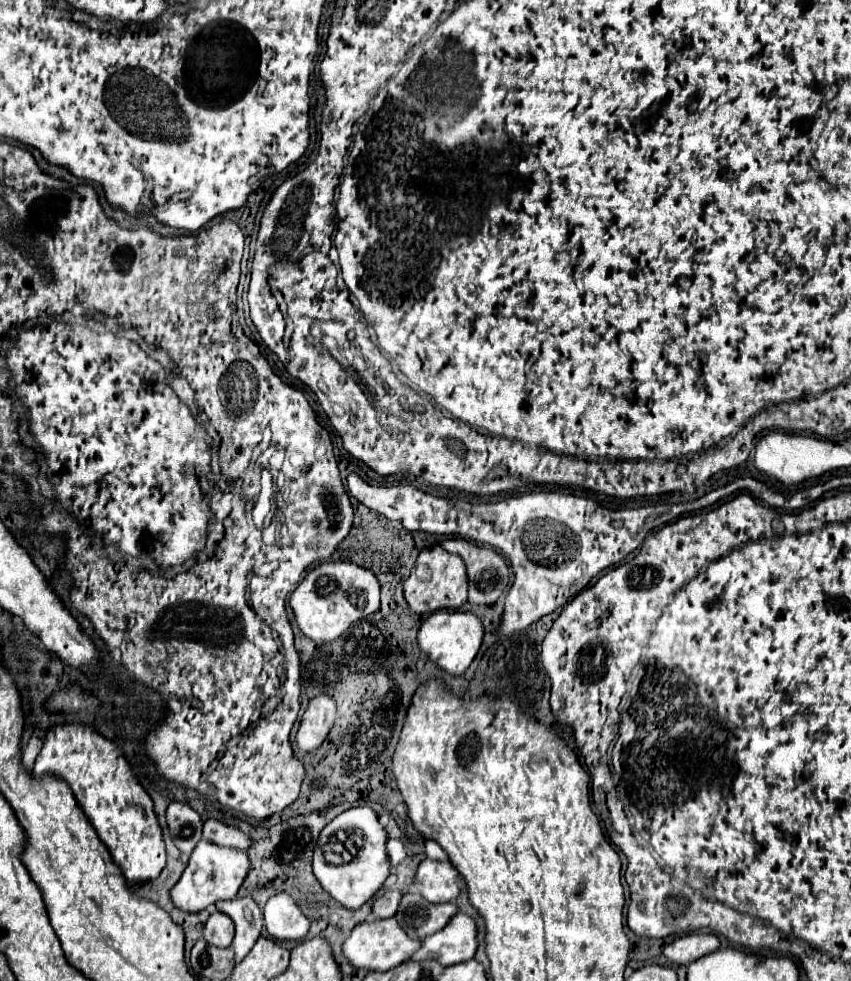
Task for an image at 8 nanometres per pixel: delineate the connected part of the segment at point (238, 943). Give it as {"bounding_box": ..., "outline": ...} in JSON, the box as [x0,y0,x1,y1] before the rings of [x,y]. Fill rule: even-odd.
{"bounding_box":[215,896,261,964],"outline":[[[249,896],[221,900],[215,906],[219,912],[225,912],[235,922],[235,938],[231,942],[231,948],[235,952],[235,964],[239,964],[251,952],[261,934],[261,910]]]}

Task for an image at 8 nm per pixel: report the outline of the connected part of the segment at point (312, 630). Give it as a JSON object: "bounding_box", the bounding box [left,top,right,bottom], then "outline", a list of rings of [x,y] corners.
{"bounding_box":[289,562,379,644],"outline":[[[325,562],[313,568],[289,598],[297,626],[305,636],[317,644],[337,640],[353,622],[377,612],[379,608],[379,582],[377,578],[353,562]]]}

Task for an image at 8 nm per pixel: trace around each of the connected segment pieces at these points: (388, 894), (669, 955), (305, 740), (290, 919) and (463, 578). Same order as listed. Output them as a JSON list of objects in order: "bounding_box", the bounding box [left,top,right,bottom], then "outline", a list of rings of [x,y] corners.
[{"bounding_box":[371,890,401,918],"outline":[[[385,890],[383,896],[377,896],[375,898],[373,908],[371,908],[371,914],[375,918],[391,918],[391,916],[395,916],[395,912],[399,908],[399,900],[401,900],[401,894],[399,892]]]},{"bounding_box":[663,932,719,964],"outline":[[[693,932],[675,938],[669,946],[665,946],[663,954],[669,962],[673,964],[691,964],[699,960],[705,954],[711,954],[719,948],[719,938],[715,934],[705,934],[705,932]]]},{"bounding_box":[297,696,335,752],"outline":[[[317,696],[309,702],[299,730],[297,730],[297,746],[303,752],[317,750],[325,736],[329,734],[335,720],[335,702],[329,696]]]},{"bounding_box":[265,896,309,940],"outline":[[[273,896],[265,904],[265,928],[277,940],[301,940],[309,932],[309,920],[291,896]]]},{"bounding_box":[403,546,467,614],"outline":[[[439,546],[421,550],[411,570],[411,576],[405,580],[403,594],[409,610],[415,614],[429,614],[443,608],[447,610],[461,608],[461,604],[467,602],[467,574],[465,574],[465,564],[461,556],[449,554],[447,550],[441,550]]]}]

